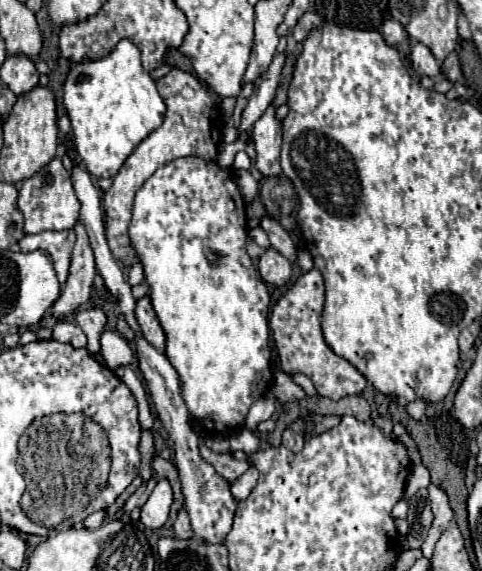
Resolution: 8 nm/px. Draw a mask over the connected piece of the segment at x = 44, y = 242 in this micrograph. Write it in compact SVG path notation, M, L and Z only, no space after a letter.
M68 229L68 231L42 231L36 235L24 235L18 245L22 251L36 251L36 249L46 251L54 261L58 281L64 285L68 277L74 241L76 241L76 235L72 229Z

